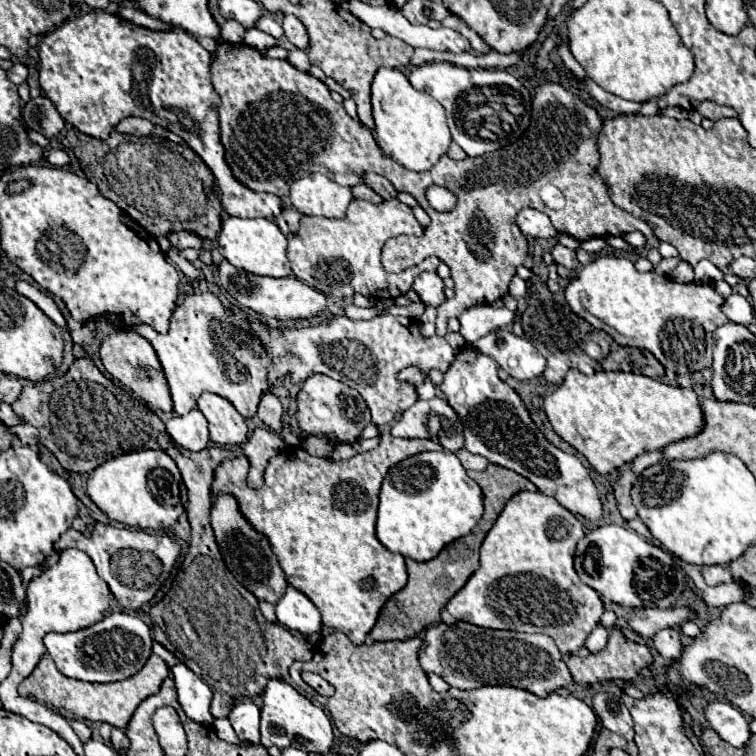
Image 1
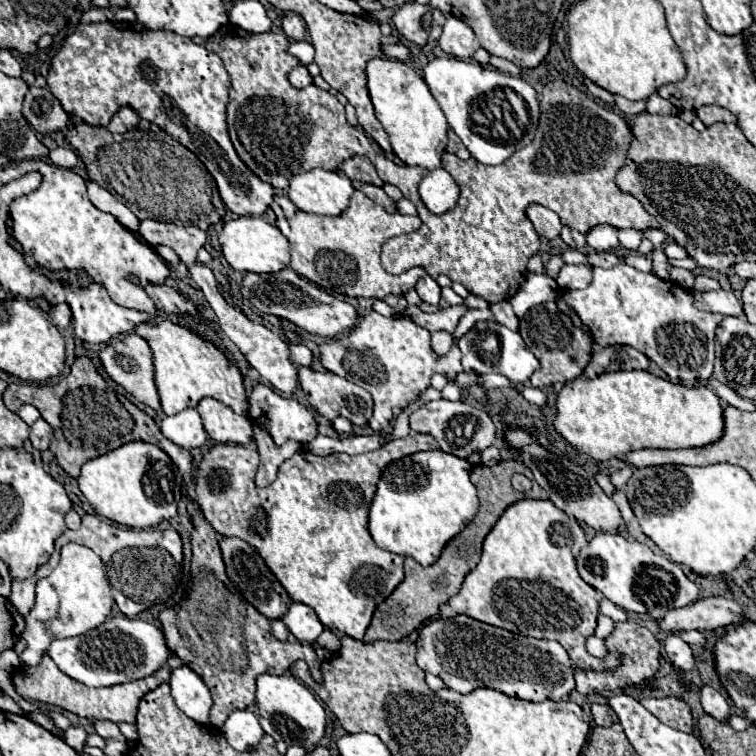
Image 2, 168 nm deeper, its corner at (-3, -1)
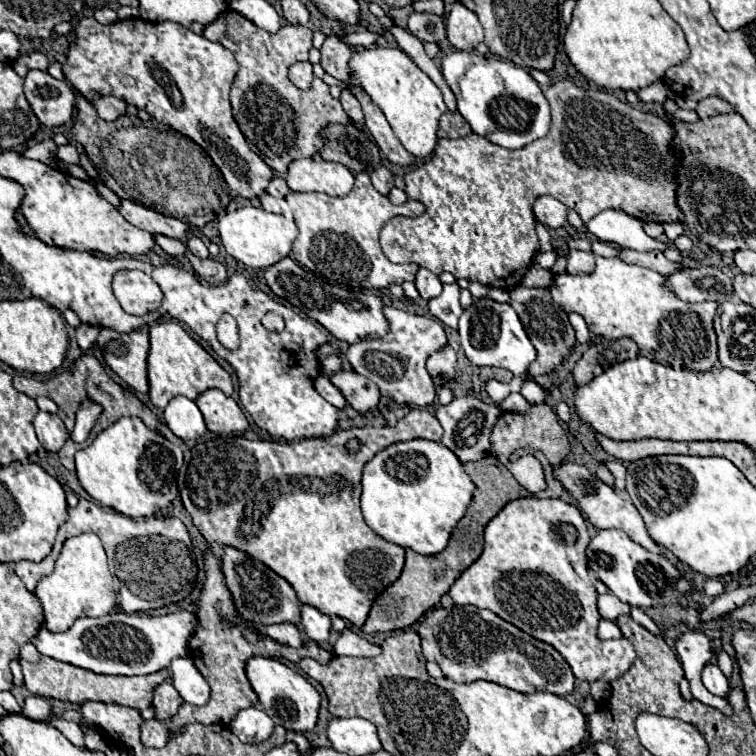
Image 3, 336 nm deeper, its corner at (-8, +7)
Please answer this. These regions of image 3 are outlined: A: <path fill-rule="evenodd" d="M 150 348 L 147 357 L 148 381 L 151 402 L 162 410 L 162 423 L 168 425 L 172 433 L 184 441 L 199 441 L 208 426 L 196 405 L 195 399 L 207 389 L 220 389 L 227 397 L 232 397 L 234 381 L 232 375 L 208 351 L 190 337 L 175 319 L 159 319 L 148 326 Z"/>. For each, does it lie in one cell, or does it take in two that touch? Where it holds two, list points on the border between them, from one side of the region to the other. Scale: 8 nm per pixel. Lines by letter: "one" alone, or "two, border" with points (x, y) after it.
A: two, border (194, 401), (183, 395), (175, 396), (162, 411)

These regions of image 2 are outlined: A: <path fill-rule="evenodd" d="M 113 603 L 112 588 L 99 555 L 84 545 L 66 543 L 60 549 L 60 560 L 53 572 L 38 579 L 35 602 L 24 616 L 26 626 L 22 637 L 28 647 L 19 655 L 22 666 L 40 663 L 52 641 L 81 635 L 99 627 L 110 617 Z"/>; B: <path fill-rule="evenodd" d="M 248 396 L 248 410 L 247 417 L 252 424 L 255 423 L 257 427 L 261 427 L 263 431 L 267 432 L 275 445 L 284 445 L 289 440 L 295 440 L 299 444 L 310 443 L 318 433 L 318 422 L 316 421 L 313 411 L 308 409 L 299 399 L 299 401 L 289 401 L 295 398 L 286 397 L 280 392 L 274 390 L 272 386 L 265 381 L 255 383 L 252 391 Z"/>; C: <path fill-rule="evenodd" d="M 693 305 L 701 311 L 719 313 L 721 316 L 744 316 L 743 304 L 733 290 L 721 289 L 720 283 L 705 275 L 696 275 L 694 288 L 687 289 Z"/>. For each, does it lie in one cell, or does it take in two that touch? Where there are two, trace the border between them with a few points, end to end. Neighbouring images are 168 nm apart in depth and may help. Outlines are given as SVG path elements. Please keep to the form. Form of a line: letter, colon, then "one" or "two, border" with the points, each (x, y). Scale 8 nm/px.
A: one
B: one
C: two, border (693, 288), (704, 291), (715, 287), (720, 288)

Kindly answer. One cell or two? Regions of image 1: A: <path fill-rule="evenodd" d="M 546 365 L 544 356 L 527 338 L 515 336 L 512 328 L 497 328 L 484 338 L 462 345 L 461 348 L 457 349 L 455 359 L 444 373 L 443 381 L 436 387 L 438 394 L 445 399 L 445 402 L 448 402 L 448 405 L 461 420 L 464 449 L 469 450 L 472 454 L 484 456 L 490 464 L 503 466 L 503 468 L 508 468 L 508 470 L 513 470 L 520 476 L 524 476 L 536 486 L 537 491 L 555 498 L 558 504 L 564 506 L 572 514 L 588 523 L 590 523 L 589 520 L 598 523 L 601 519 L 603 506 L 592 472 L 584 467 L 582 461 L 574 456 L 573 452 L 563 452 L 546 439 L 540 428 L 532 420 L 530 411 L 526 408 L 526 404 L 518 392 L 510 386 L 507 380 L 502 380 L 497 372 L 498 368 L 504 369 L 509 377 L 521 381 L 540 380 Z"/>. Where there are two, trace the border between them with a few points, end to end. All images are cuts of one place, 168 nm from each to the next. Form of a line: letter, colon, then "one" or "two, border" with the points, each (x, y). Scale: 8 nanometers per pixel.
A: two, border (467, 344), (490, 355), (498, 367)

